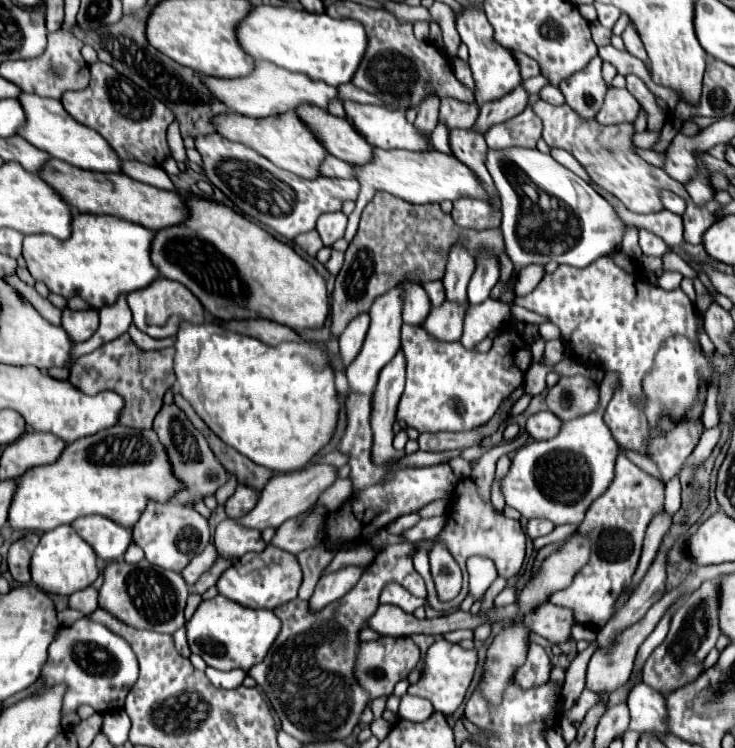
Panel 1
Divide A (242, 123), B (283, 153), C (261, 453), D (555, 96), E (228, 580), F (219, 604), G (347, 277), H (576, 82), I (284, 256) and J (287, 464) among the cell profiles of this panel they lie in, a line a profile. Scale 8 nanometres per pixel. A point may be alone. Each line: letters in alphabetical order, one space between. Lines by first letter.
A B
C J
D
E
F
G
H
I

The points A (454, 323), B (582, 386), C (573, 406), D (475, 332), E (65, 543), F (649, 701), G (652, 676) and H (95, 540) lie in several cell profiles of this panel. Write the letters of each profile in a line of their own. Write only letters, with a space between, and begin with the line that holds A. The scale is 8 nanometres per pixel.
A
B C
D
E
F
G
H

